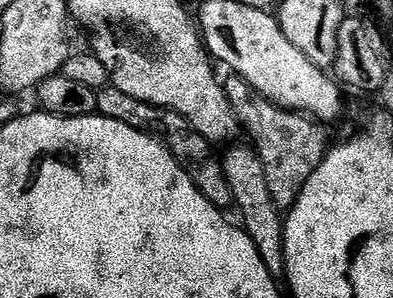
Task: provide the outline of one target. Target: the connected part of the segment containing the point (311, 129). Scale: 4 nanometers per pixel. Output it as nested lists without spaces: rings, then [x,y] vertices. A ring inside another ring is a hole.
[[[230,77],[230,80],[227,78],[224,86],[239,124],[250,134],[249,142],[262,159],[274,203],[280,209],[293,207],[304,185],[308,185],[308,177],[316,173],[326,156],[328,142],[326,143],[326,135],[322,132],[323,124],[304,117],[301,111],[277,107],[273,99],[265,99],[253,85],[241,77]]]

